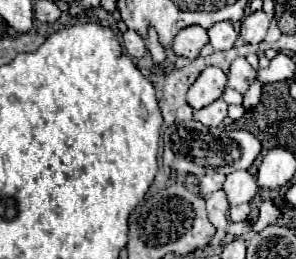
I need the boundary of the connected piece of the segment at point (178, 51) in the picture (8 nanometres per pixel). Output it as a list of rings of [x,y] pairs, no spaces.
[[[191,25],[191,27],[185,27],[177,33],[171,49],[175,51],[175,55],[195,59],[207,43],[209,43],[207,29],[203,29],[199,25]]]

